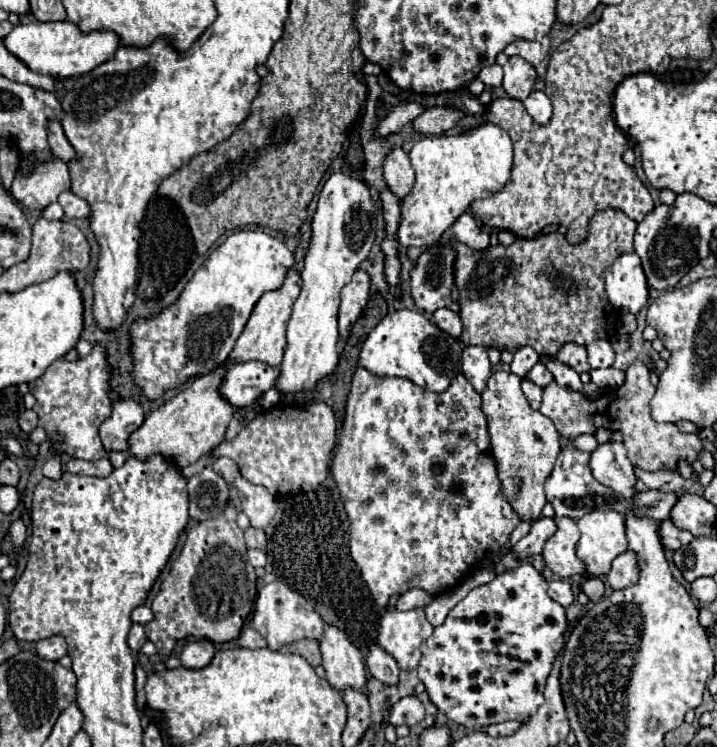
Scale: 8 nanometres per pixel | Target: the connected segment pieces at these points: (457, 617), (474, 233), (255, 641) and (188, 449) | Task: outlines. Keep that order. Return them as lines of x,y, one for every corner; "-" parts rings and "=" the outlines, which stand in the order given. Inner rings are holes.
521,564
507,570
489,584
473,588
445,618
441,626
421,644
419,680
425,684
429,700
451,722
465,728
485,728
505,720
529,720
543,704
543,688
553,662
565,644
565,608
547,594
547,580
531,566
=
465,212
457,218
457,222
451,226
451,234
455,234
455,238
459,242
463,242
475,250
485,250
489,246
489,234
477,226
473,214
469,214
469,212
=
247,626
247,628
243,628
243,632
239,636
239,646
243,646
243,648
265,648
267,644
261,638
261,634
257,634
251,626
=
225,362
223,366
219,366
215,372
207,374
207,376
195,378
193,384
187,386
183,392
179,392
173,400
165,402
155,412
151,412
145,418
143,426
131,434
129,450
109,454
113,468
121,468
121,464
125,464
125,460
129,456
139,456
141,460
147,460
153,454
163,454
175,466
185,468
185,466
197,462
201,456
209,454
215,446
219,446
219,442
223,442
225,430
227,430
229,422
235,418
235,414
249,410
249,408
237,408
221,396
219,386
223,382
227,366
229,366
229,362

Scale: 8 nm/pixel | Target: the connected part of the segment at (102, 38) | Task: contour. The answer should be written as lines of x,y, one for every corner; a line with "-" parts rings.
69,20
61,22
29,22
29,24
17,24
13,32
5,38
5,46
21,60
25,62
33,72
39,74
51,74
51,76
79,76
85,72
91,72
99,64
111,60
121,46
121,40
111,30
95,30
95,32
81,32
77,24

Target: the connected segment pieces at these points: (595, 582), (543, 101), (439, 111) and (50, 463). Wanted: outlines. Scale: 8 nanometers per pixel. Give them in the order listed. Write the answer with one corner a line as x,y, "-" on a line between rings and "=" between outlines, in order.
591,576
591,578
587,578
587,580
583,582
583,588
581,588
581,590
589,596
589,600
591,600
591,602
597,602
597,600
601,600
601,598
605,596
607,586
605,586
603,578
=
533,90
525,100
523,100
525,110
529,112
529,116
533,120
537,120
539,124
547,124
551,114
553,114
553,106
549,102
549,98
545,96
545,92
541,90
=
433,106
433,108
427,108
421,116
417,116
413,120
413,126
421,134
435,136
435,134
443,134
449,128
453,128
461,118
463,118
463,112
459,112
455,108
=
53,454
43,466
43,476
51,478
51,480
59,480
61,474
63,474
63,470
61,470
61,462
59,462
59,454

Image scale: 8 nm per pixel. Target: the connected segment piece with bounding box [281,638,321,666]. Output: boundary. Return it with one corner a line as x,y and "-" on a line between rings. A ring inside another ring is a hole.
297,640
297,642
291,642
287,646
281,648
281,652
293,652
293,654
299,654
303,656
311,666
319,666
321,664
321,652
319,652
319,642
317,640

